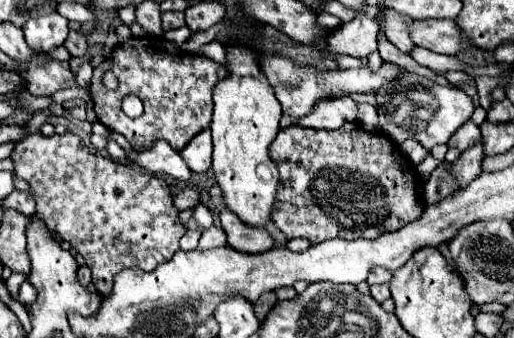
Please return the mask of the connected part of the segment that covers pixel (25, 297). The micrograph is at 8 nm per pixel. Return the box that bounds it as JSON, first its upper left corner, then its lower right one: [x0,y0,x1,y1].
[17,282,37,304]

